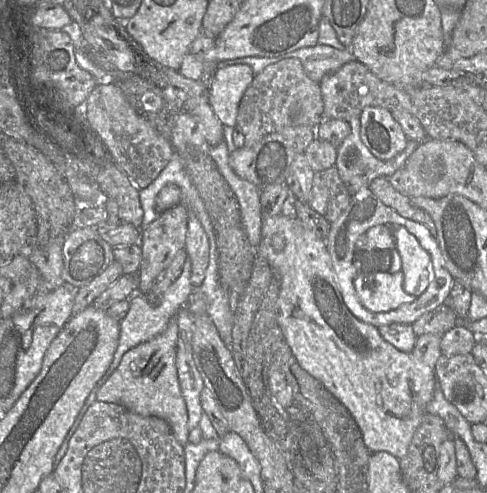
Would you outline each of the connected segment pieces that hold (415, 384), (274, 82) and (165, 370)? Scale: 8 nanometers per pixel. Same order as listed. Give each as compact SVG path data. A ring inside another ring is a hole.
M293 213L264 217L257 256L267 260L280 282L277 322L298 364L349 410L372 453L386 451L401 459L427 414L427 405L437 387L435 365L442 355L443 334L421 335L411 352L403 352L388 343L377 327L356 318L343 300L326 240L307 228Z
M282 58L256 74L239 104L236 127L244 134L244 146L251 147L264 136L285 127L316 127L324 119L320 83L311 80L299 59Z
M175 315L175 317L170 319L163 332L151 340L131 348L123 355L118 367L98 389L96 393L96 400L120 404L141 416L155 416L164 419L170 425L176 440L181 445L185 446L188 443L189 434L187 426L188 414L185 401L180 391L175 365L177 338L178 325Z

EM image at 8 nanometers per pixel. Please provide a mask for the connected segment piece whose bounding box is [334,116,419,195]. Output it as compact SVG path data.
M352 117L348 123L350 133L337 148L334 166L351 195L361 189L368 189L375 178L389 178L394 172L403 168L419 144L408 139L406 148L400 154L387 161L379 160L361 140L360 117Z

